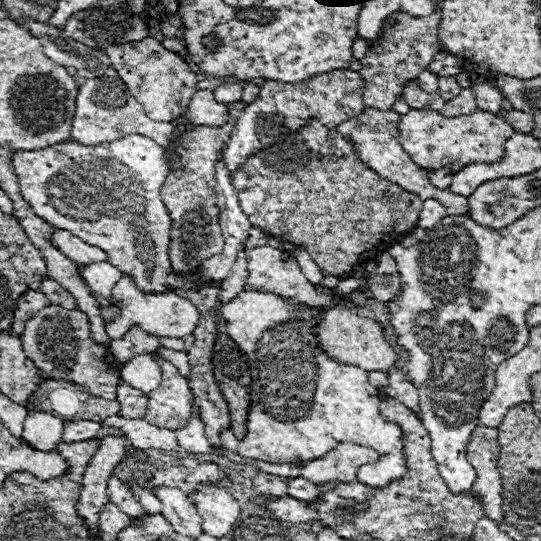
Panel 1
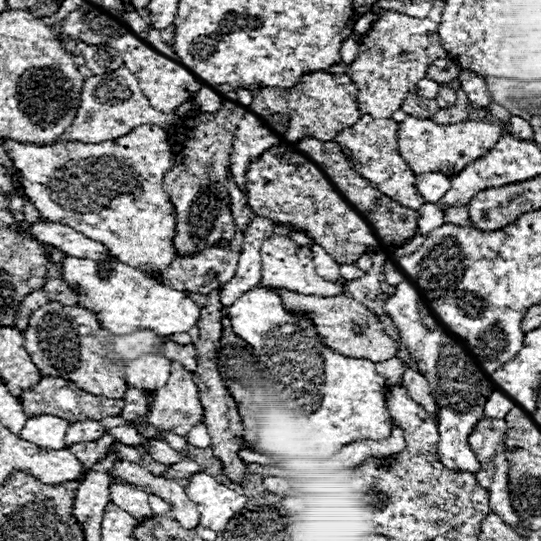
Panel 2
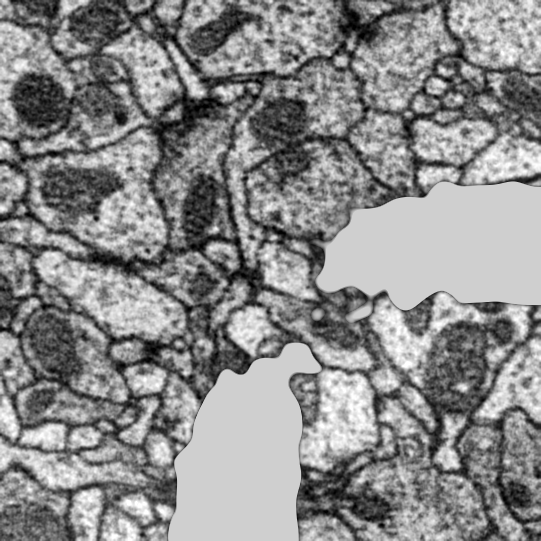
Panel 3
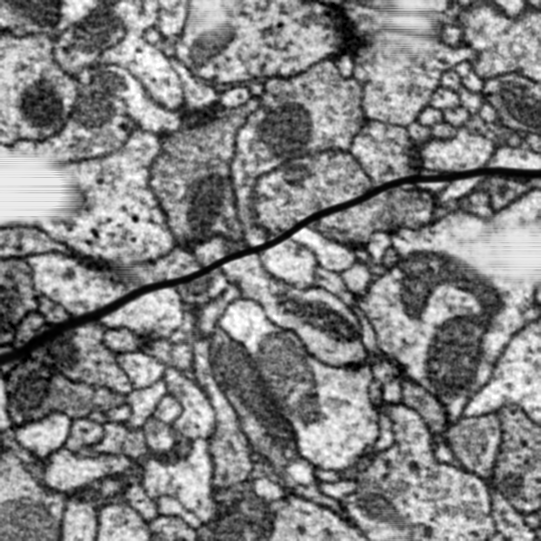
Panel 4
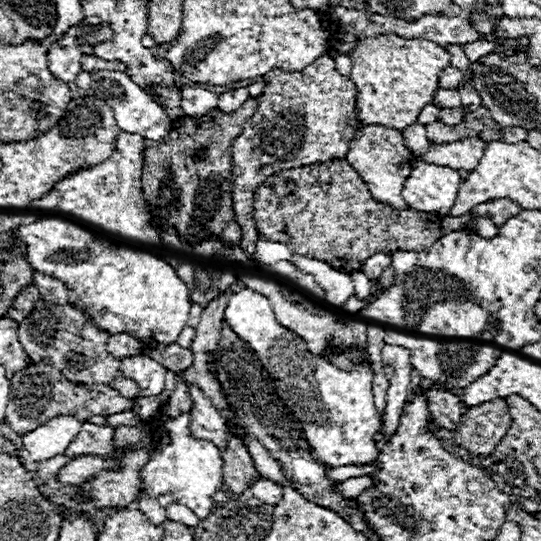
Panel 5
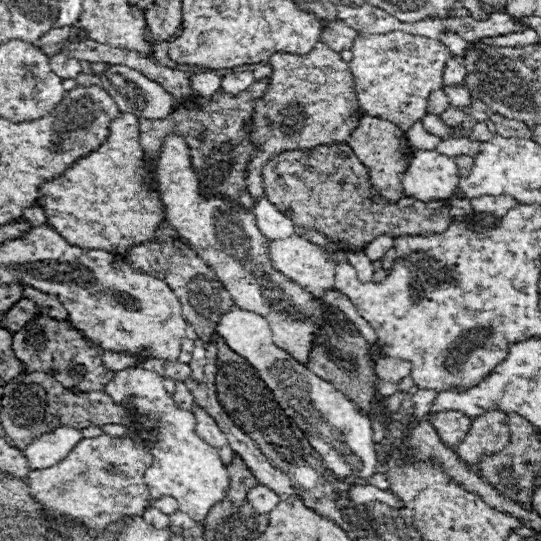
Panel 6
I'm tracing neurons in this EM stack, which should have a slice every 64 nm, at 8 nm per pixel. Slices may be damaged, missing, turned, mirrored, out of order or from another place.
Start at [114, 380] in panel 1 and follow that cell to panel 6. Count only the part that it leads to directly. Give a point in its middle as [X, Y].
[45, 345]

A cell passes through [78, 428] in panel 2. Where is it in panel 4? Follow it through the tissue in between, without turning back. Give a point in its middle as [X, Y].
[83, 430]

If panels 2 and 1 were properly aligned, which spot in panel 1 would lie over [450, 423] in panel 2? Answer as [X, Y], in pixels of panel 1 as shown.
[443, 431]

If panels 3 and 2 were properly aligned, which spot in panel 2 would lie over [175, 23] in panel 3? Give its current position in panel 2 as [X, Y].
[169, 30]

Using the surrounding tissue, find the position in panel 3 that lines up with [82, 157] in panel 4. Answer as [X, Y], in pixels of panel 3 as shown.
[80, 149]

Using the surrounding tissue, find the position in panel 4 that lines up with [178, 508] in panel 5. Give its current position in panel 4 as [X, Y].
[174, 504]

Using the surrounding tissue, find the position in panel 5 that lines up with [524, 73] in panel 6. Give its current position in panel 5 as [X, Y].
[523, 78]

